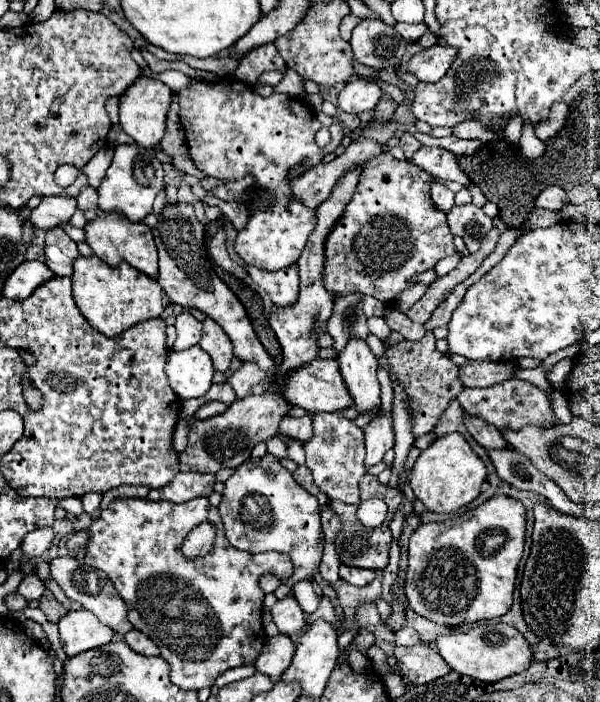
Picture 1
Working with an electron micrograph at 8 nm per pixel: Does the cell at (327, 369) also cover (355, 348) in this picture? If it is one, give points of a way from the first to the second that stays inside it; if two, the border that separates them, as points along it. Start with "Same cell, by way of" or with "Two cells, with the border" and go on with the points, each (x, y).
Two cells, with the border (336, 359), (340, 366), (343, 380), (349, 389), (349, 394), (353, 398), (353, 408)

